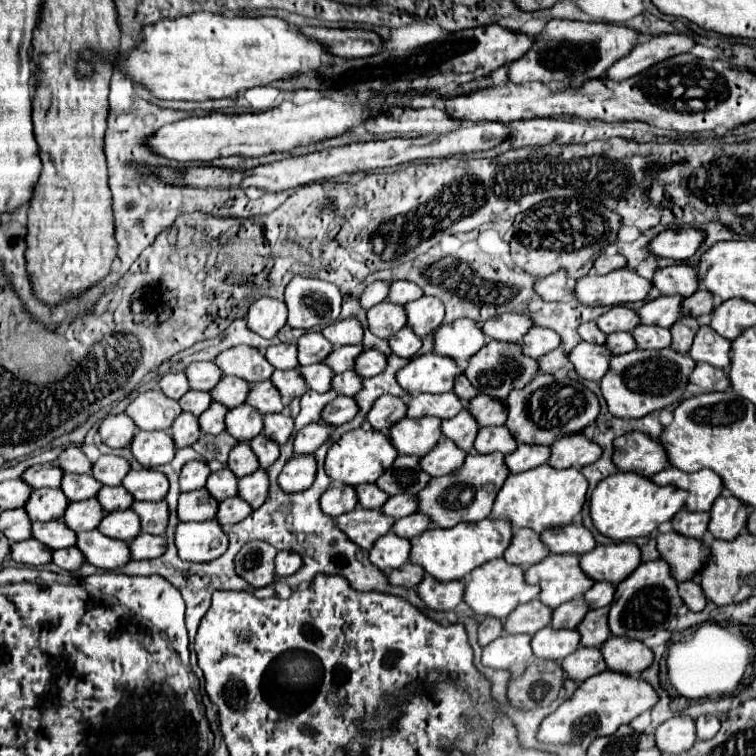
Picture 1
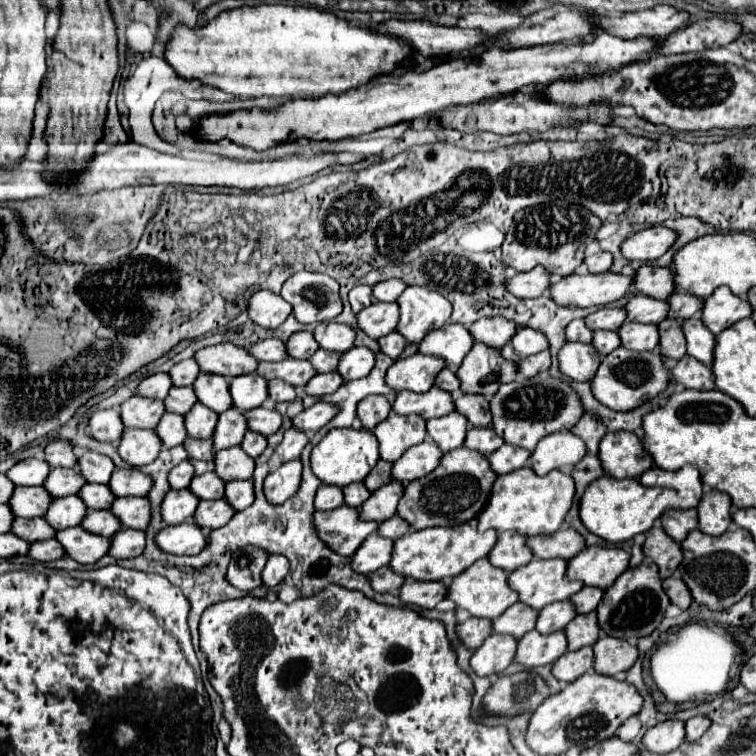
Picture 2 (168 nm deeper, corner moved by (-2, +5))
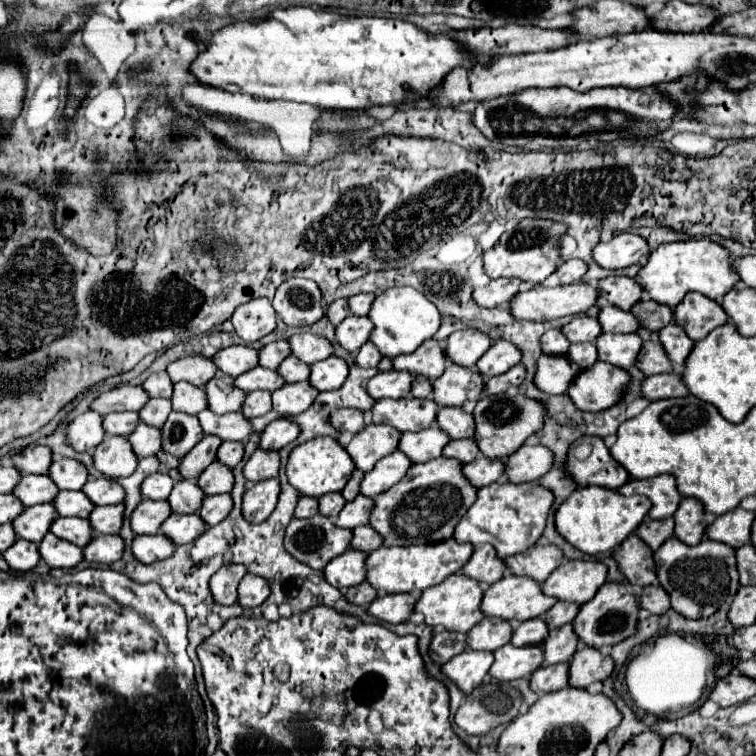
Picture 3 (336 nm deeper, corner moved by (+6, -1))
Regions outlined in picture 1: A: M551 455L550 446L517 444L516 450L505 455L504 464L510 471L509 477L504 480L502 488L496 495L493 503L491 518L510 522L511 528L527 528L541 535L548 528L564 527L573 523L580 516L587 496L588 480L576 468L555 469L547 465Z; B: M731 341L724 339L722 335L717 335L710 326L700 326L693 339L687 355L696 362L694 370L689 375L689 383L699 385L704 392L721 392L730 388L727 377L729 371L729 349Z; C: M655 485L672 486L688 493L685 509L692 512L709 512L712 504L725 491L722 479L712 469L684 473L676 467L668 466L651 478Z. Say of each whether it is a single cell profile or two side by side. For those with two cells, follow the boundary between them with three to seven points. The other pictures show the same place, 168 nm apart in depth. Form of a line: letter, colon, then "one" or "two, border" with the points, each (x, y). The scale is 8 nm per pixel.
A: two, border (546, 463), (543, 462), (533, 468), (510, 474)
B: two, border (696, 362), (708, 362), (726, 372)
C: one

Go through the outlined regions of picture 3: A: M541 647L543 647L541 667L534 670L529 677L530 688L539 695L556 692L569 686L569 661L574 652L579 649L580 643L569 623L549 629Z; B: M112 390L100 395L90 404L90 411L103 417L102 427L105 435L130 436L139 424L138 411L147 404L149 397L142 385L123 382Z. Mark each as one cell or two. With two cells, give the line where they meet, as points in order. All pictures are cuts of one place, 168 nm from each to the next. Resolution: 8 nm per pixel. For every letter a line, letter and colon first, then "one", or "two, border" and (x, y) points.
A: two, border (568, 663), (558, 662), (541, 667)
B: two, border (137, 412), (132, 410), (111, 412), (103, 417)

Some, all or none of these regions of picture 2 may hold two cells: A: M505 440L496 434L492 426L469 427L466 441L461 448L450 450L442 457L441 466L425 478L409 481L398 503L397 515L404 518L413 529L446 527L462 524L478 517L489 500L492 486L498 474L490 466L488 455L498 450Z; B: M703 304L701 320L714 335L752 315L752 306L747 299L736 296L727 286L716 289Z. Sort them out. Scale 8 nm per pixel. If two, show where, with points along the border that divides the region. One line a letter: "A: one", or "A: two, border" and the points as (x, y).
A: two, border (463, 446), (477, 449), (487, 455)
B: one

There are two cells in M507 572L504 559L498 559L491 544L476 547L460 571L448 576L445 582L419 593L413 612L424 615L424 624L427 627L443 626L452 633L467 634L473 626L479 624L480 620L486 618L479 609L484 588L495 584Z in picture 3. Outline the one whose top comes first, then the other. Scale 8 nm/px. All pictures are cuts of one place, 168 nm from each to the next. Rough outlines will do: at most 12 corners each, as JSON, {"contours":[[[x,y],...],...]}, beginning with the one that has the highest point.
{"contours":[[[495,548],[474,549],[459,572],[485,588],[508,571]],[[461,572],[426,588],[413,612],[467,634],[485,619],[484,588]]]}

